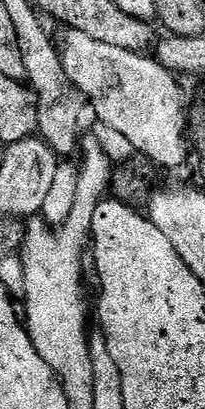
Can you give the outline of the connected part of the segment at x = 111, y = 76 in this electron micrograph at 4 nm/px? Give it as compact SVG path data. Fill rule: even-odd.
M66 29L64 33L59 39L63 71L69 77L70 84L87 99L88 105L93 105L98 120L110 126L115 133L122 134L141 153L138 155L144 156L154 167L183 165L185 146L187 150L187 110L173 71L160 66L156 57L115 48L111 44L99 44L99 40L91 40L91 36L83 32Z

